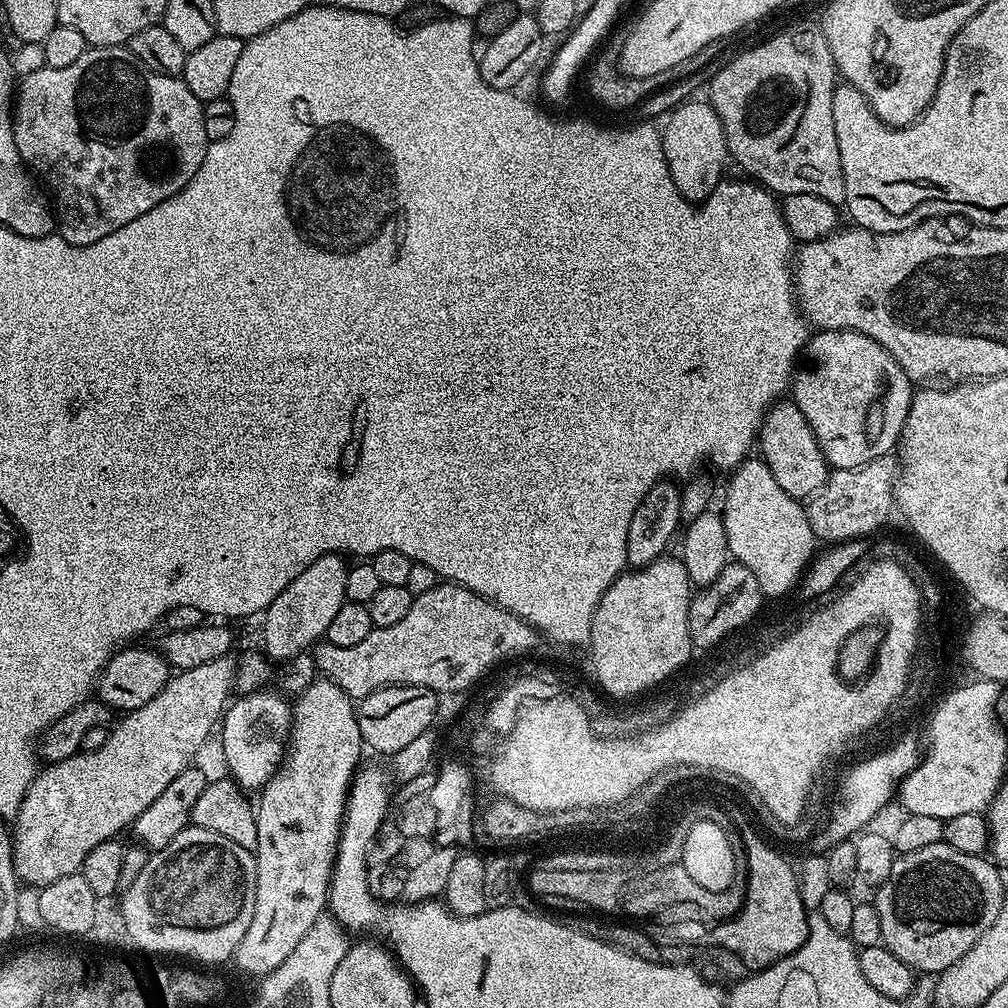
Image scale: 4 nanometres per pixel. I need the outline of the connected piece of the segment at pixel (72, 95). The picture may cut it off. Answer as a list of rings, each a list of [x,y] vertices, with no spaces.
[[[92,46],[82,54],[82,58],[78,58],[78,62],[70,66],[61,68],[45,66],[42,70],[23,77],[19,81],[18,91],[14,96],[12,129],[14,142],[18,146],[18,154],[50,193],[50,200],[54,205],[54,224],[58,229],[58,235],[74,246],[86,246],[106,238],[106,234],[114,234],[114,230],[126,226],[126,222],[134,222],[134,218],[146,214],[146,210],[154,210],[158,202],[178,194],[188,185],[190,178],[194,178],[194,174],[202,166],[208,153],[210,141],[206,138],[206,126],[202,126],[203,113],[204,104],[194,94],[190,94],[190,86],[186,86],[186,82],[180,76],[167,76],[152,72],[137,62],[127,47],[97,48]]]

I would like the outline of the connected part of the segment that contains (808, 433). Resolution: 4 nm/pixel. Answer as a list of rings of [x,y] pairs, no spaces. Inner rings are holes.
[[[777,402],[767,409],[758,437],[758,452],[770,474],[774,474],[774,482],[778,482],[778,486],[782,486],[782,490],[786,490],[790,498],[804,502],[815,496],[826,483],[830,465],[800,407],[794,402],[784,403]]]

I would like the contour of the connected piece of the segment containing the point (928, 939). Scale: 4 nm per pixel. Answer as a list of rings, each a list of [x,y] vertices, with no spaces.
[[[943,842],[897,855],[890,876],[875,889],[880,944],[917,974],[944,972],[998,918],[1006,894],[999,874],[997,865],[983,855],[962,854]]]

